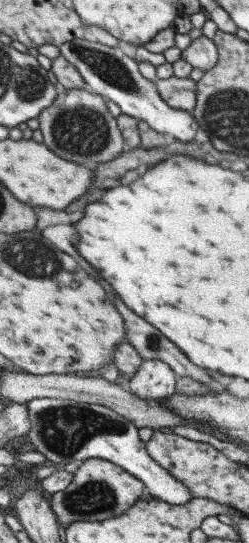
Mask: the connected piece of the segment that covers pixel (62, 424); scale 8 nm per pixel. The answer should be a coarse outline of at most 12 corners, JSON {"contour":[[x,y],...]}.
{"contour":[[34,398],[24,435],[47,463],[102,459],[180,506],[189,489],[99,404]]}

